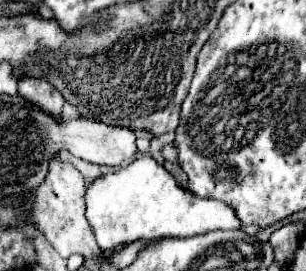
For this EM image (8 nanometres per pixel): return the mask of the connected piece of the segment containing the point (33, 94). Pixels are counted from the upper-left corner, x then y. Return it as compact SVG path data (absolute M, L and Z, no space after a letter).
M22 78L18 82L18 94L32 102L38 110L44 110L48 116L56 118L56 122L60 122L62 116L62 94L46 80L36 80L36 78Z

